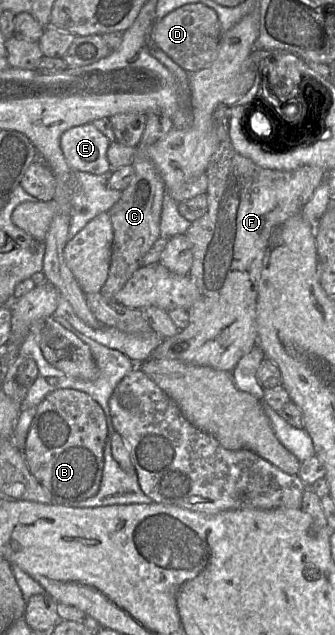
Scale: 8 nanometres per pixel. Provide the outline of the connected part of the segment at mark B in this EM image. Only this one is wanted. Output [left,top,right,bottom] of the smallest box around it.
[24,388,108,506]

